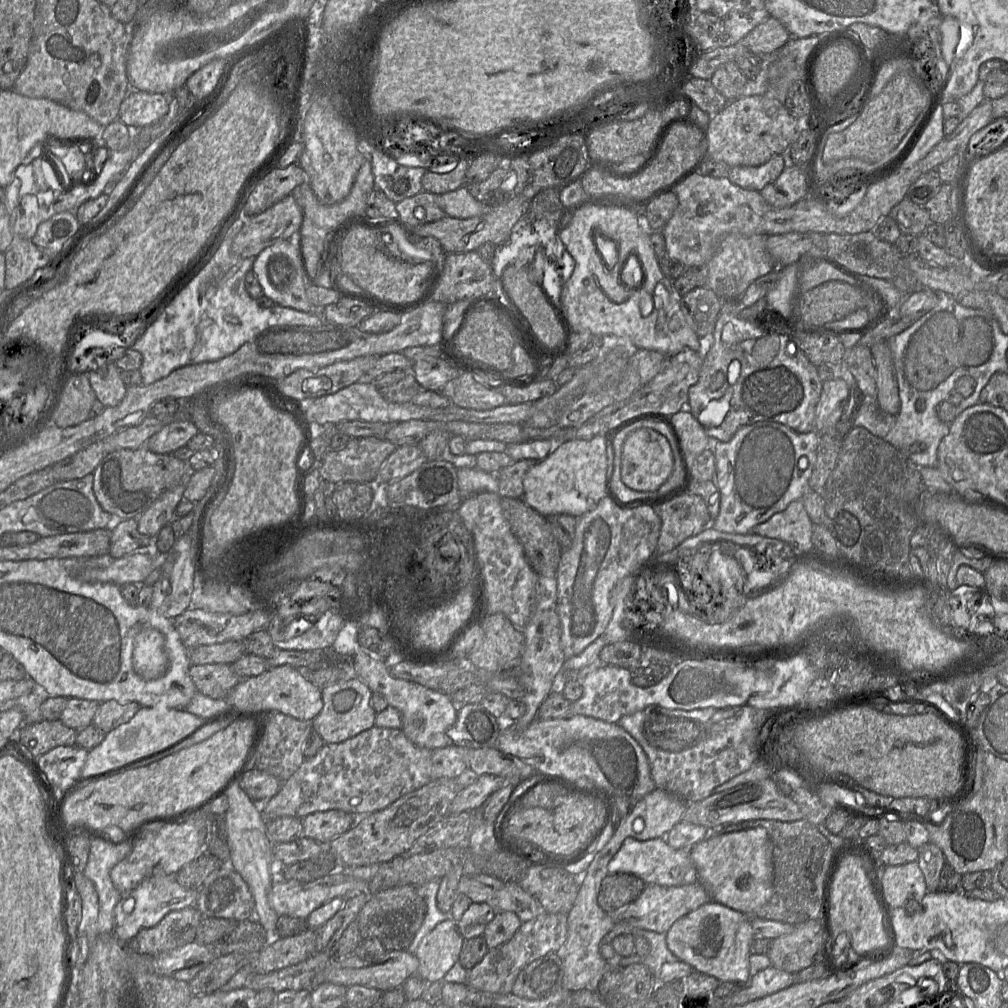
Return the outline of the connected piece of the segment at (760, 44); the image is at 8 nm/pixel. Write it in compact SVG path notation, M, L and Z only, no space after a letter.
M770 16L736 44L742 44L757 55L767 55L779 50L789 39L790 33L786 27Z

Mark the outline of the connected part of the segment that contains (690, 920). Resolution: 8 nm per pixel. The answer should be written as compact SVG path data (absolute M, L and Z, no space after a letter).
M708 900L696 910L679 918L666 934L669 950L692 970L715 978L720 983L745 983L749 978L748 958L751 955L754 934L751 918L715 901Z

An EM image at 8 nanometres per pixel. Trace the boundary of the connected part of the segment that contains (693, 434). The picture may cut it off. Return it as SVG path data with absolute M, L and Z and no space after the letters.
M682 409L673 414L671 419L673 429L682 448L683 461L685 463L686 471L691 476L690 467L692 466L696 457L710 447L710 440L688 409Z

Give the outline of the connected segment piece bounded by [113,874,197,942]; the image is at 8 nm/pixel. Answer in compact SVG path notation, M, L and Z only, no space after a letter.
M153 874L143 880L130 893L121 893L122 898L114 910L114 934L122 942L130 942L142 929L157 925L169 913L186 907L194 907L197 892L194 888L181 886L175 874Z

